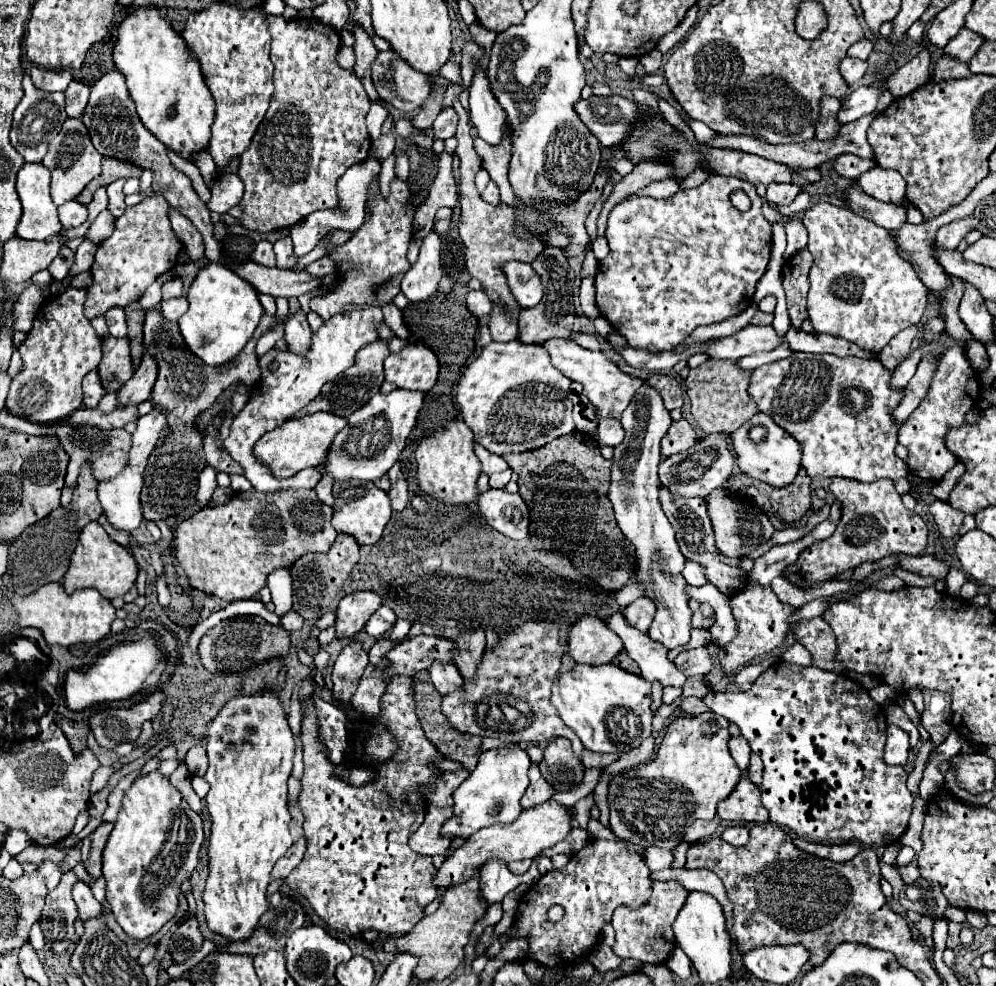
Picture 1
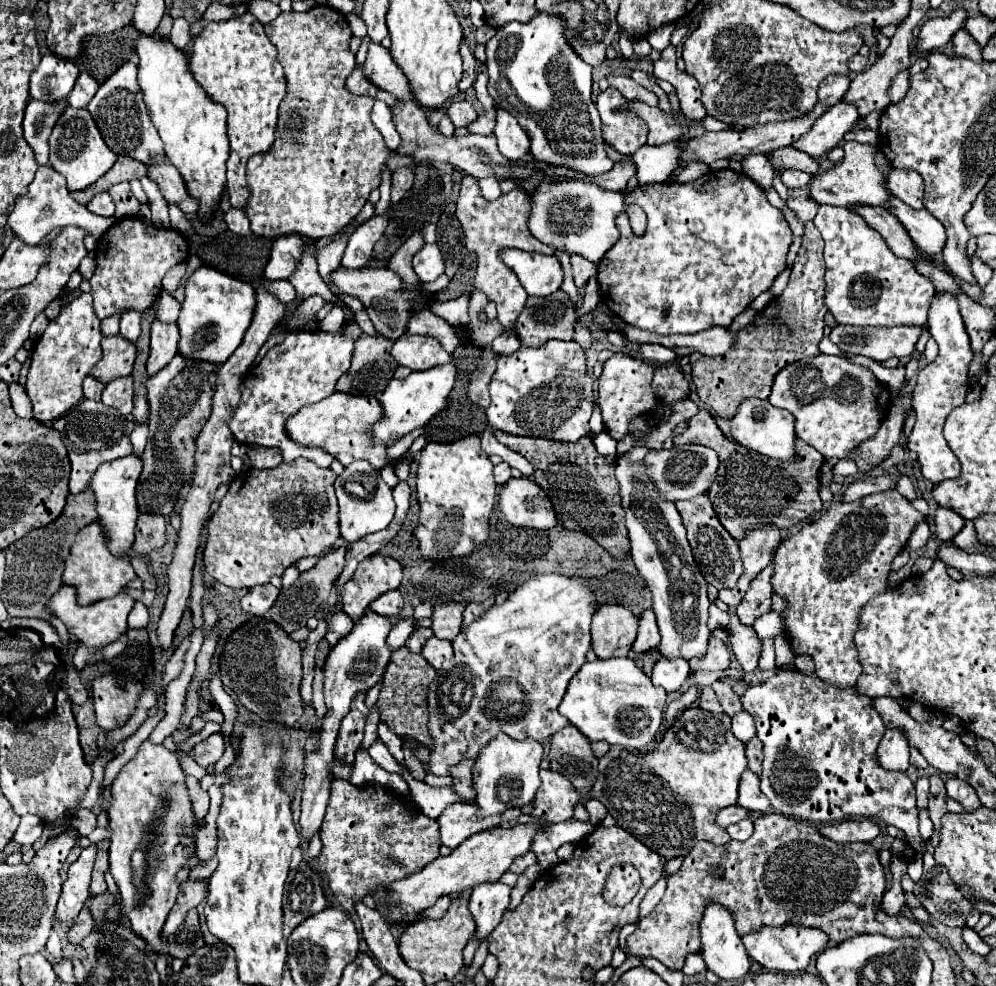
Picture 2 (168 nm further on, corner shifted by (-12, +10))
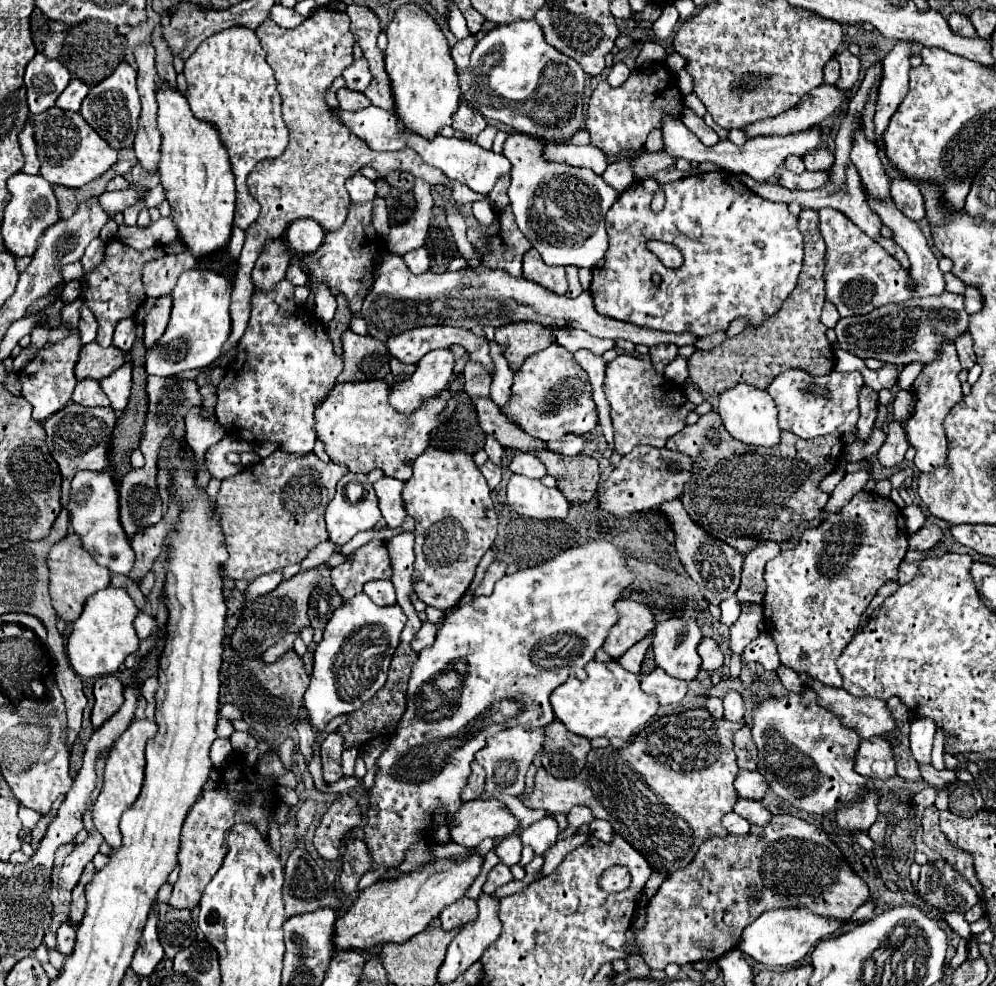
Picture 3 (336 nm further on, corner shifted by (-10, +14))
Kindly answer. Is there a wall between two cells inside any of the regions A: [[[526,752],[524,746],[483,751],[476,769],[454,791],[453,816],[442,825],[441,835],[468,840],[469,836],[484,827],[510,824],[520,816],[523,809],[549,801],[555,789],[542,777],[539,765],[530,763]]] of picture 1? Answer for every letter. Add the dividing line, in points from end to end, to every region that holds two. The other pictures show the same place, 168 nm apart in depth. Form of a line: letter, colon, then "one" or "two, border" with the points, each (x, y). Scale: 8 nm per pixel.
A: two, border (531, 764), (528, 769), (528, 786), (520, 800), (523, 808)

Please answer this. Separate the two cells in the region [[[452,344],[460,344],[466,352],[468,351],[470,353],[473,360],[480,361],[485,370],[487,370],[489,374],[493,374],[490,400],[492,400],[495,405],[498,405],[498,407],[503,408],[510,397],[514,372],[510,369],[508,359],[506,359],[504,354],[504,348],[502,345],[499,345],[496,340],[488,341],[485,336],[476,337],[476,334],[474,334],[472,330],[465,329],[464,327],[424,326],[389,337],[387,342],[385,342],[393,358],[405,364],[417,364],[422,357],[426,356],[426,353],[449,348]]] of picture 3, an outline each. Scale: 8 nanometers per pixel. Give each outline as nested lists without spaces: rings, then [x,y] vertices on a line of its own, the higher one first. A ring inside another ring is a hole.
[[[424,326],[418,327],[406,331],[405,333],[400,333],[396,336],[389,337],[385,345],[390,350],[393,358],[398,359],[401,363],[405,364],[417,364],[422,357],[426,356],[426,353],[430,351],[435,351],[438,349],[449,348],[452,344],[460,344],[460,346],[469,352],[473,360],[480,361],[482,366],[489,372],[493,374],[493,364],[491,364],[490,359],[490,348],[489,341],[485,336],[478,336],[473,333],[472,330],[465,329],[464,327],[452,327],[452,326]]]
[[[496,340],[489,341],[490,359],[493,364],[493,377],[490,390],[490,400],[503,408],[506,405],[513,385],[514,372],[510,369],[504,348]]]

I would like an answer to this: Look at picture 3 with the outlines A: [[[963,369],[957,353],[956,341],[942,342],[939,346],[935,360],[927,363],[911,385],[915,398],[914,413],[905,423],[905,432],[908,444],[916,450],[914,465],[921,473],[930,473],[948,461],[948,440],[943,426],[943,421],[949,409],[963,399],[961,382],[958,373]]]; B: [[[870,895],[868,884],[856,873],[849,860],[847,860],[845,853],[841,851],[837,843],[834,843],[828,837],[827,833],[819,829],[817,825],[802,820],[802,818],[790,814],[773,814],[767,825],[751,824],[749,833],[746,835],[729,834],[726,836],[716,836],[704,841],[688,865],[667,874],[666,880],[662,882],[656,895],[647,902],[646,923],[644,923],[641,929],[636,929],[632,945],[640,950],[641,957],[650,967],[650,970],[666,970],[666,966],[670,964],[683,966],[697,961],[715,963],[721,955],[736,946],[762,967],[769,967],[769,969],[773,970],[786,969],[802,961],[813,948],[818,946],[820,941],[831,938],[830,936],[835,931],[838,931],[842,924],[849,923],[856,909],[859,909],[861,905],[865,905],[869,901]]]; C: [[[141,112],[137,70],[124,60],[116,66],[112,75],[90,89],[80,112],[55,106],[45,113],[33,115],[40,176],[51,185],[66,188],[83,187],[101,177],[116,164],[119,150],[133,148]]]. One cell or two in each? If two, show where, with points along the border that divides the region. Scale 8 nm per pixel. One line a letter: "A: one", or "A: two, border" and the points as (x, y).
A: one
B: two, border (841, 924), (833, 917), (822, 916), (808, 908), (771, 908), (741, 932), (737, 945)
C: two, border (80, 112), (81, 116), (93, 130), (117, 151)

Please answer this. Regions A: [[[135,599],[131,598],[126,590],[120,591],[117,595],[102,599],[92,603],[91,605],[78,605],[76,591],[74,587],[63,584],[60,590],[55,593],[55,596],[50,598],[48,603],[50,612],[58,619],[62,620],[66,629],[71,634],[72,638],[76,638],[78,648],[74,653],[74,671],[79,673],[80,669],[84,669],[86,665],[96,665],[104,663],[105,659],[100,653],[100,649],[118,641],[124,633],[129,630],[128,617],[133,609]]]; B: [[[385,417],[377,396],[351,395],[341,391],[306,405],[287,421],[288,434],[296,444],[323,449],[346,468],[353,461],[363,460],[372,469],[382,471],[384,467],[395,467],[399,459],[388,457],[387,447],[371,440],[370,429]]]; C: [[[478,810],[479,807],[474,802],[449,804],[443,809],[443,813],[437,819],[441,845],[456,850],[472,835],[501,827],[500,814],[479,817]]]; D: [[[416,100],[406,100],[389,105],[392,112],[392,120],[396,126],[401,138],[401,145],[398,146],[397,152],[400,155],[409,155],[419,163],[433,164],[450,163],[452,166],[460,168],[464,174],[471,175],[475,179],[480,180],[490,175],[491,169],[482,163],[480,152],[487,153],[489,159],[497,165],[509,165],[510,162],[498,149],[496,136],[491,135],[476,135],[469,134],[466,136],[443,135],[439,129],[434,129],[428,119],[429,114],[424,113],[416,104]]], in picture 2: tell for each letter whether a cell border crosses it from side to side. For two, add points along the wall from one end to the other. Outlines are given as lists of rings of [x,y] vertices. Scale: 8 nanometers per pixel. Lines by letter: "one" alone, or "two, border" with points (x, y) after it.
A: one
B: one
C: one
D: one

